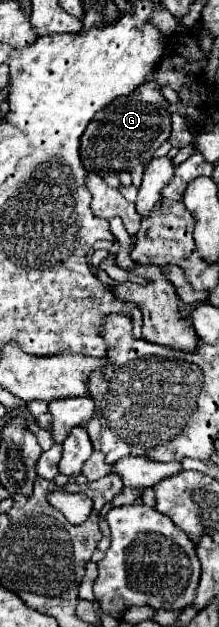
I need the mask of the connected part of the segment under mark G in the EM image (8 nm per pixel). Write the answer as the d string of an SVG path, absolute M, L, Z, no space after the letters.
M151 83L139 85L131 95L119 97L101 109L87 125L81 143L87 143L85 169L89 173L117 175L121 171L131 171L137 165L151 161L157 147L161 147L171 133L171 115L165 111L165 97Z

